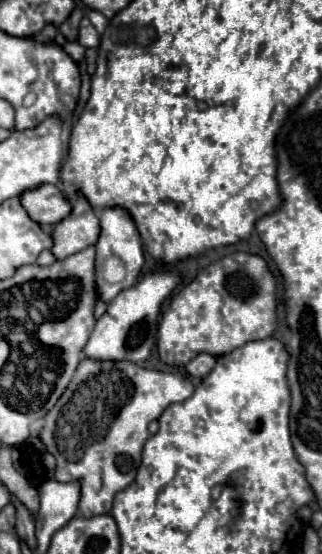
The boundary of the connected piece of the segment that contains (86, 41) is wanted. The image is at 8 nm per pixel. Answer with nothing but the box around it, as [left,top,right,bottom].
[78,16,100,48]

